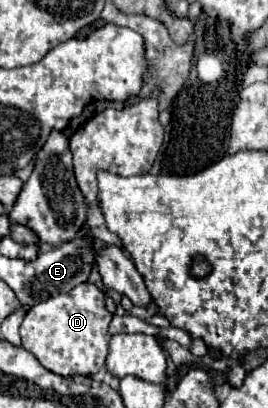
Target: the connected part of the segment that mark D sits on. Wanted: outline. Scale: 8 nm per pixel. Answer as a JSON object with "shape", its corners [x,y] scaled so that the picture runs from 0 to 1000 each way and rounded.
{"shape":[[[306,694],[254,718],[187,728],[179,738],[127,748],[97,767],[75,797],[82,850],[209,919],[351,919],[388,900],[396,885],[410,787],[418,772],[388,748],[388,718],[343,694]]]}

